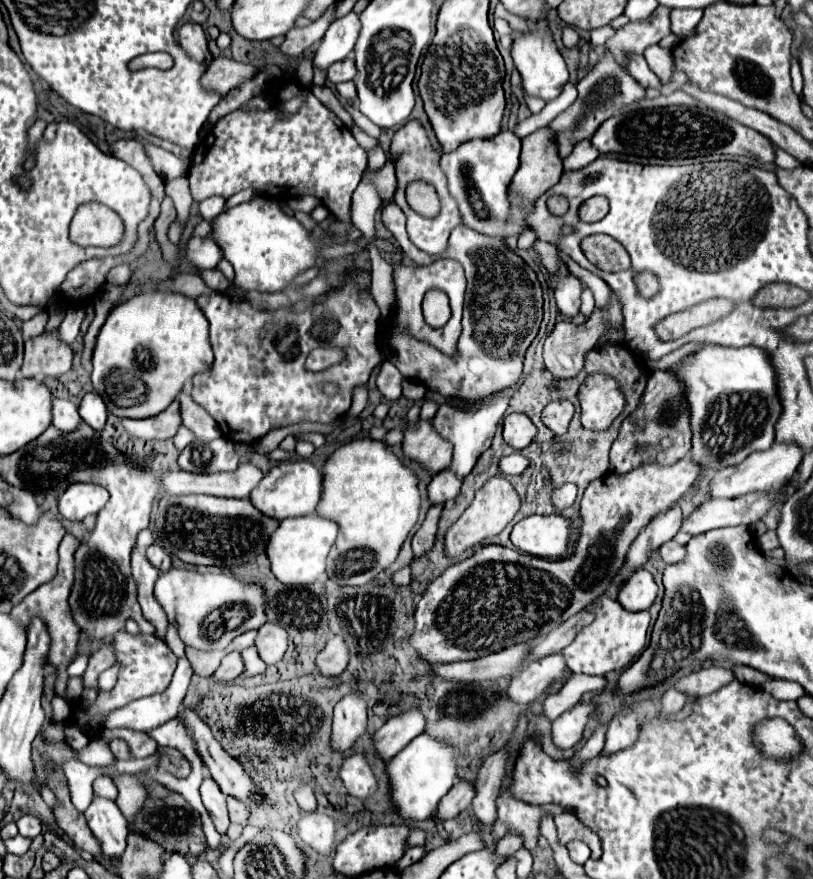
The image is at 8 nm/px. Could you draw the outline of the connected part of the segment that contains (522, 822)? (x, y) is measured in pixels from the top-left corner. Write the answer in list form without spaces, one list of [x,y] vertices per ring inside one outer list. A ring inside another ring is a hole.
[[[502,792],[496,798],[498,806],[498,820],[506,826],[508,834],[516,834],[522,838],[522,846],[526,850],[534,850],[538,836],[540,836],[540,820],[544,814],[558,816],[566,812],[560,804],[544,804],[544,806],[530,806],[526,802],[514,800],[508,792]]]

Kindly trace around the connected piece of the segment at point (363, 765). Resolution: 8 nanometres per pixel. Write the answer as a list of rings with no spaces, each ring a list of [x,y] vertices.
[[[352,754],[340,768],[340,778],[352,796],[368,798],[376,790],[376,778],[362,754]]]

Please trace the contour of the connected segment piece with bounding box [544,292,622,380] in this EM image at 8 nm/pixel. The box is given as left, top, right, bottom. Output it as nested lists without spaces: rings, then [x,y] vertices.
[[[614,292],[610,294],[610,306],[606,310],[594,310],[592,316],[588,318],[588,322],[584,324],[574,324],[574,322],[558,322],[556,328],[552,330],[552,334],[546,338],[544,342],[544,362],[546,362],[546,368],[556,376],[556,378],[574,378],[576,374],[580,374],[580,370],[584,368],[584,358],[586,354],[594,348],[596,340],[610,332],[612,328],[616,330],[622,330],[622,318],[620,318],[620,302],[616,300]]]

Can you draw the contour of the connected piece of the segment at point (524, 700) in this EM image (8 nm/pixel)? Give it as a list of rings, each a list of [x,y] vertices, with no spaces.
[[[552,654],[546,656],[544,660],[526,664],[518,674],[510,678],[504,696],[526,708],[530,702],[542,696],[554,680],[566,680],[564,670],[566,670],[566,660],[562,654]]]

